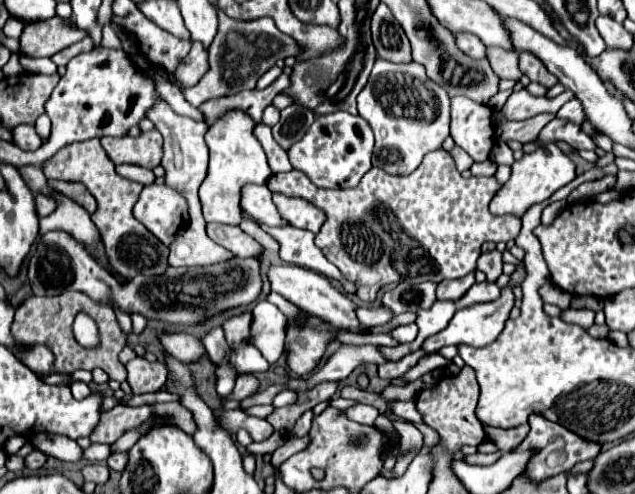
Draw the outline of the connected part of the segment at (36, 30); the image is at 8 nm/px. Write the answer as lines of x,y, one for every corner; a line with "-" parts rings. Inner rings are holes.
48,18
40,22
32,22
24,26
20,36
20,56
40,58
54,56
62,48
82,40
86,34
76,26
68,26
68,18

